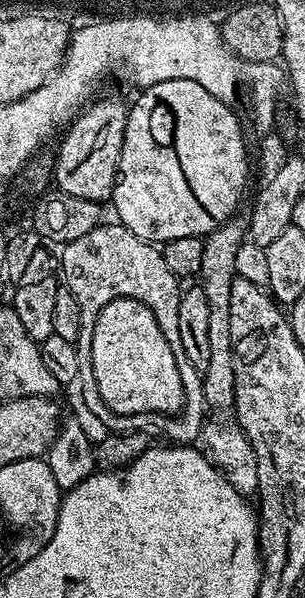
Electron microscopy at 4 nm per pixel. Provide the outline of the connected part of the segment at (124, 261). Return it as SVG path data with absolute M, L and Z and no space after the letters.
M117 222L108 223L92 229L92 233L84 233L84 237L76 237L76 241L65 244L60 251L61 282L70 290L72 297L76 297L76 305L80 305L80 334L74 347L76 358L79 359L77 386L83 408L86 411L94 409L98 415L110 415L106 407L102 407L92 379L92 335L97 315L114 298L135 298L152 311L176 359L181 384L189 397L195 399L202 394L202 376L192 361L188 361L184 345L180 345L180 279L168 269L161 250L155 244L136 237Z

